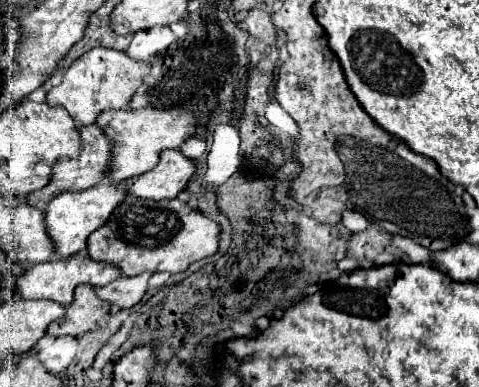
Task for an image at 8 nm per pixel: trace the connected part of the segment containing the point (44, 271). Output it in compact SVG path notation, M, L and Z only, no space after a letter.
M69 256L67 260L57 260L57 262L43 262L37 266L27 268L16 281L16 292L27 300L53 300L59 302L61 306L71 304L73 300L73 290L79 284L89 284L89 286L105 286L111 280L119 278L119 270L111 268L111 264L95 264L87 260L87 256Z

